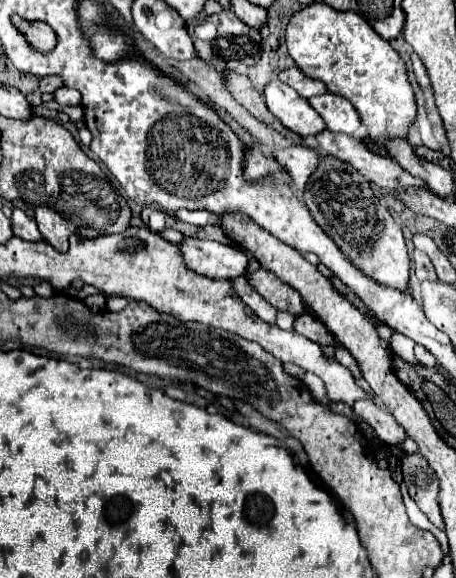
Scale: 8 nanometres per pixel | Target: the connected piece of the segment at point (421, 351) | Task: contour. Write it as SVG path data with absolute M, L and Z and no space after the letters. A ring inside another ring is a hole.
M415 345L415 357L425 367L435 367L437 365L437 359L425 347L421 347L421 345Z

